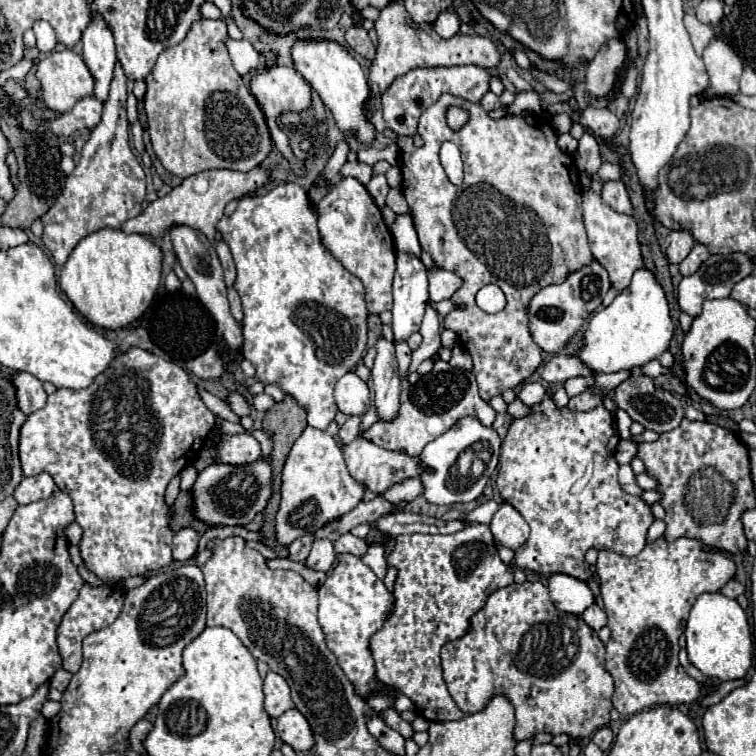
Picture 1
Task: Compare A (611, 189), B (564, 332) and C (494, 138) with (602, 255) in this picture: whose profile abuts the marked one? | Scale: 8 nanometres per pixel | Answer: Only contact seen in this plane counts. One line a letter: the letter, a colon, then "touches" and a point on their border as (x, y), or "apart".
A: touches (613, 208)
B: touches (605, 270)
C: touches (585, 227)

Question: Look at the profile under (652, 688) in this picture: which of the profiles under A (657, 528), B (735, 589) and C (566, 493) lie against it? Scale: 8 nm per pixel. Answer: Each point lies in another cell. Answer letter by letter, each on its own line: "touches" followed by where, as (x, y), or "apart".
A: touches (655, 539)
B: touches (725, 583)
C: touches (622, 554)

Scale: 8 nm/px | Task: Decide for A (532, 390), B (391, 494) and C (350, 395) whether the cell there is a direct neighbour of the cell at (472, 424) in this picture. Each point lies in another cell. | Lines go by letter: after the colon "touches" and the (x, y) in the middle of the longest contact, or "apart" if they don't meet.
A: apart
B: touches (421, 484)
C: apart

